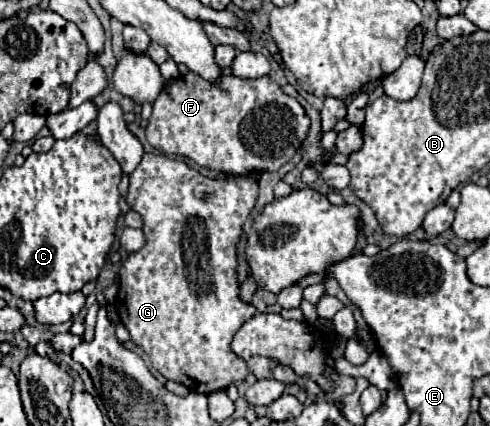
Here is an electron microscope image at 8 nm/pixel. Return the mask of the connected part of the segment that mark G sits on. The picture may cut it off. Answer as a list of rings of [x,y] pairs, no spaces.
[[[144,154],[142,162],[130,174],[126,202],[144,220],[146,244],[130,254],[120,268],[120,292],[116,312],[128,328],[130,338],[152,360],[152,366],[166,378],[184,384],[190,392],[210,394],[242,382],[250,368],[246,360],[230,348],[234,334],[246,320],[256,316],[256,308],[240,298],[236,244],[242,236],[242,224],[250,216],[258,198],[258,182],[250,176],[228,176],[214,180],[180,160],[162,154]]]

